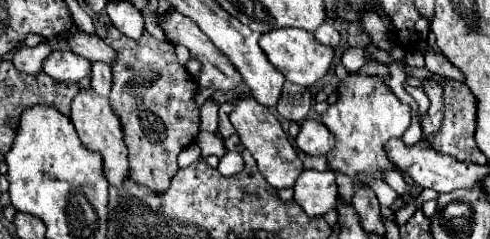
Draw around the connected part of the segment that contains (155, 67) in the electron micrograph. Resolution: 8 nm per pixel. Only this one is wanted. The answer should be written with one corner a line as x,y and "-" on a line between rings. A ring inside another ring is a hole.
110,26
104,42
116,50
116,62
112,62
112,90
108,98
124,126
130,178
154,192
166,192
170,178
178,172
176,158
180,150
196,142
200,132
200,108
194,100
198,84
178,62
174,44
168,40
158,40
144,32
132,42
130,38
124,38
120,30

